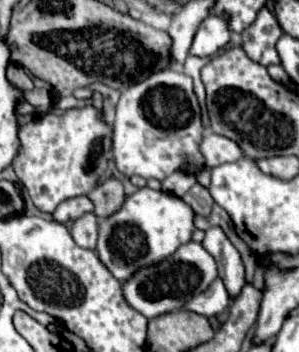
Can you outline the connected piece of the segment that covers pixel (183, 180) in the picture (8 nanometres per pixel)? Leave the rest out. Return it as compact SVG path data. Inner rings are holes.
M178 170L178 172L172 172L172 174L162 182L162 190L168 192L168 194L174 194L174 196L184 196L194 184L196 184L194 174L184 172L184 170Z

